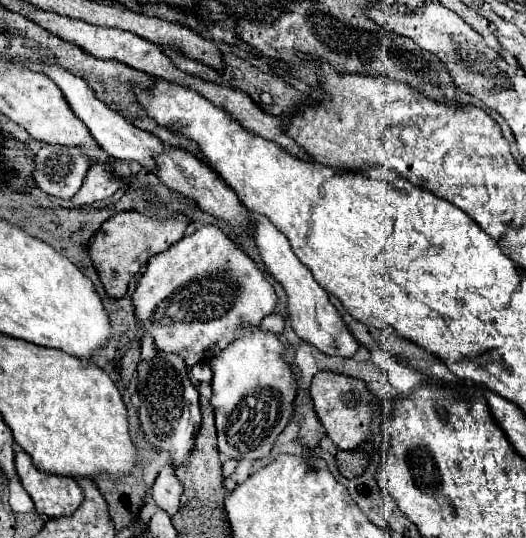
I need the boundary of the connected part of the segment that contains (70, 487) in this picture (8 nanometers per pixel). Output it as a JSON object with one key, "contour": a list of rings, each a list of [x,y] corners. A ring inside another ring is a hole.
{"contour":[[[24,451],[16,453],[16,471],[22,487],[32,497],[36,511],[50,517],[72,515],[84,501],[84,493],[74,479],[42,475]]]}

